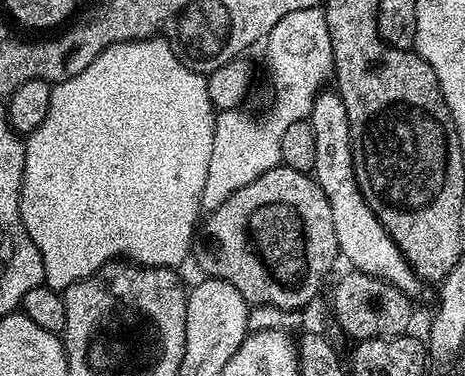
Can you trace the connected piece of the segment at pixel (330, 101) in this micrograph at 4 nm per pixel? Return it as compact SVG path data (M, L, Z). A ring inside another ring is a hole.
M336 91L318 93L307 120L311 131L315 131L315 167L311 176L323 195L327 195L327 204L331 206L331 223L335 223L335 239L340 256L344 260L346 257L356 272L386 281L406 297L416 299L423 288L421 278L407 263L391 235L387 235L383 223L379 223L379 219L367 207L359 191L353 170L351 127L347 123L347 107L343 107L343 99Z

